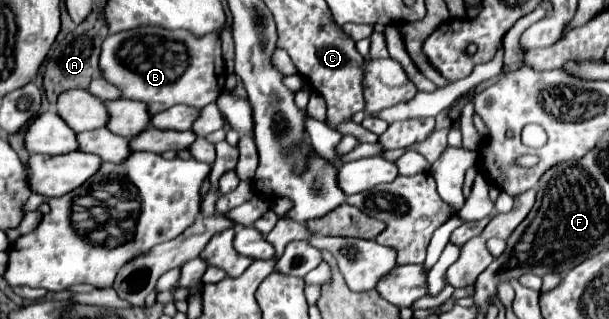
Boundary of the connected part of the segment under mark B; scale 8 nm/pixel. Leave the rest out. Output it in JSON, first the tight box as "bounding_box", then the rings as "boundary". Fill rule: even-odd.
{"bounding_box":[99,26,227,114],"boundary":[[[139,26],[107,36],[99,66],[105,80],[123,90],[123,98],[145,102],[151,114],[159,114],[175,104],[203,108],[219,98],[227,76],[219,32],[197,38],[189,30],[165,30],[157,26]]]}

